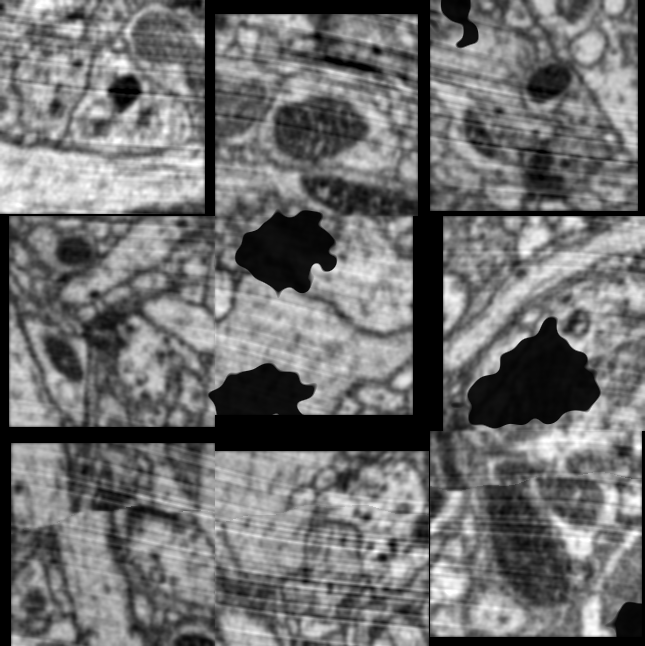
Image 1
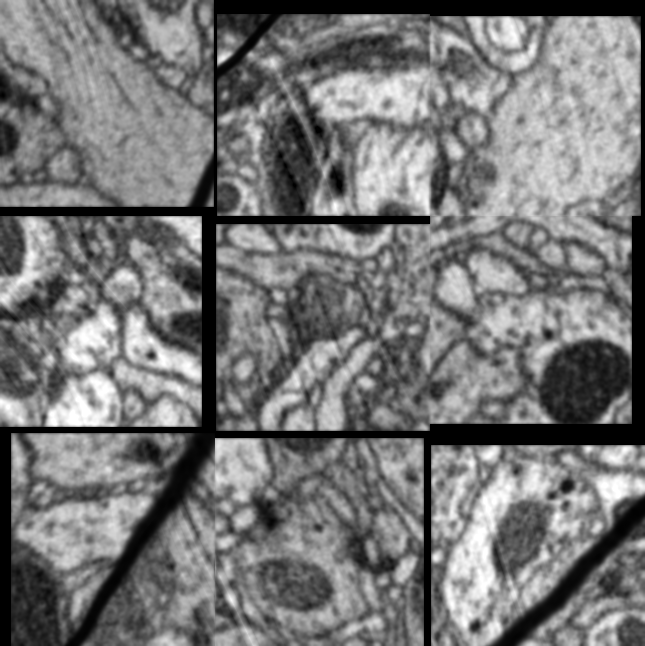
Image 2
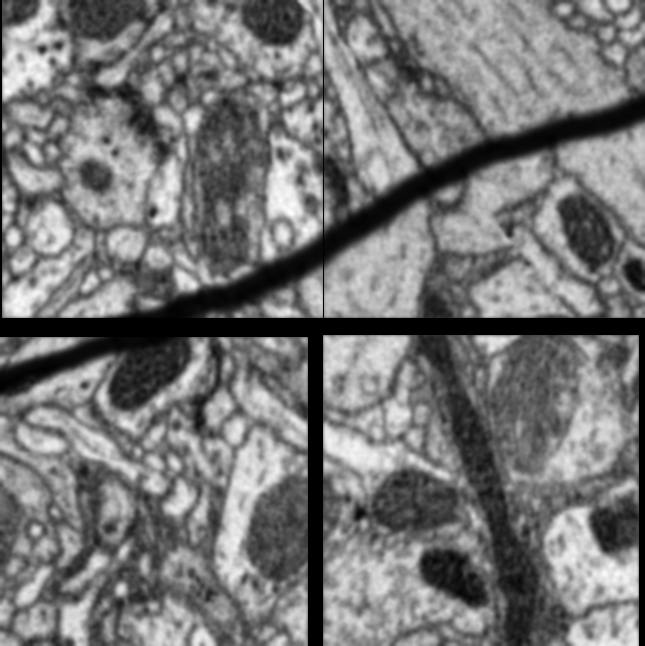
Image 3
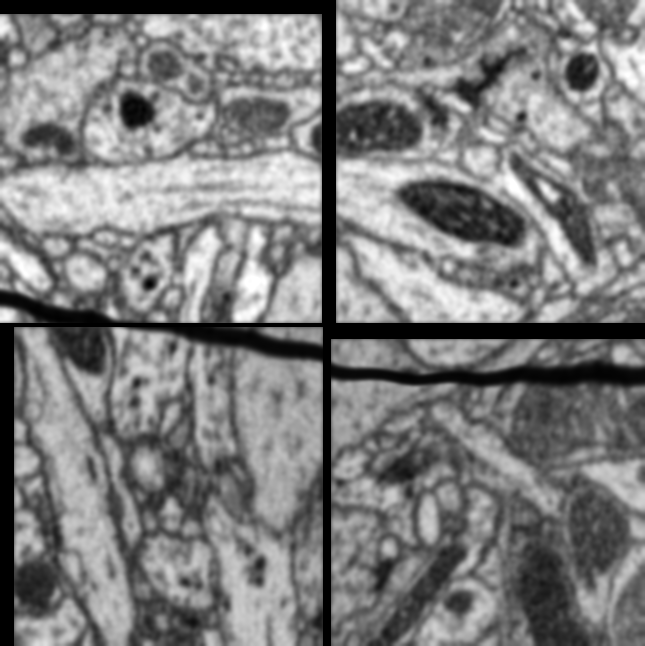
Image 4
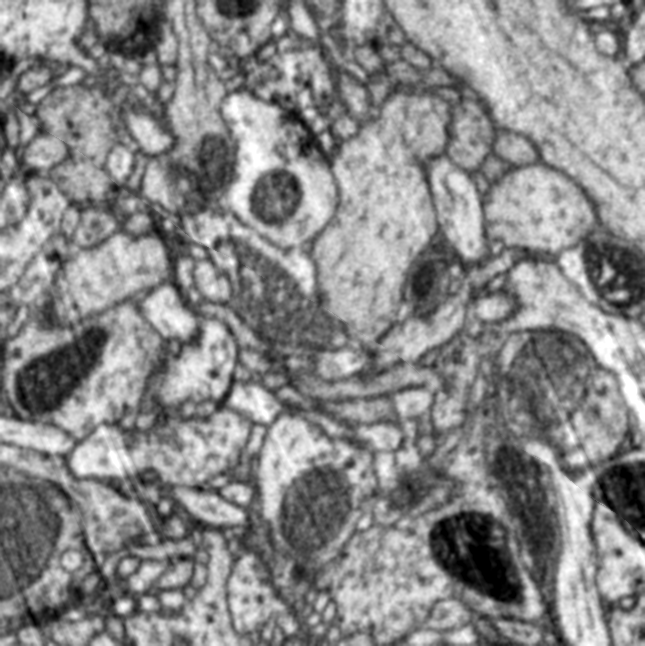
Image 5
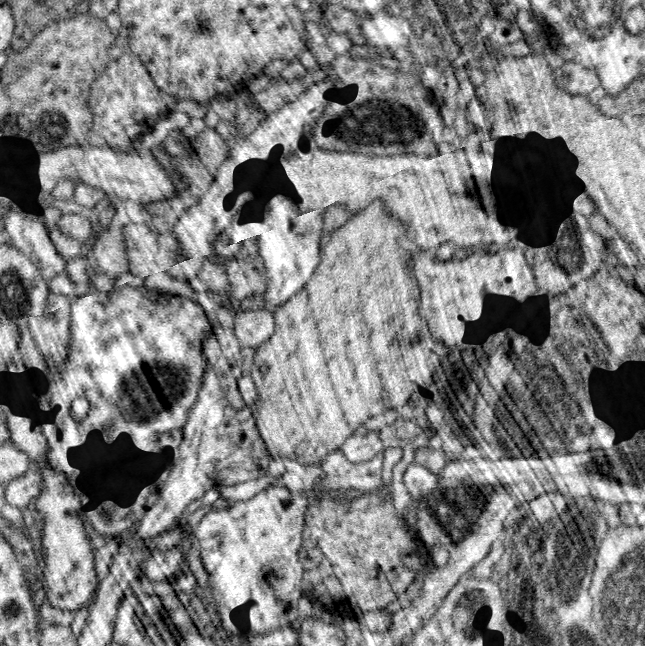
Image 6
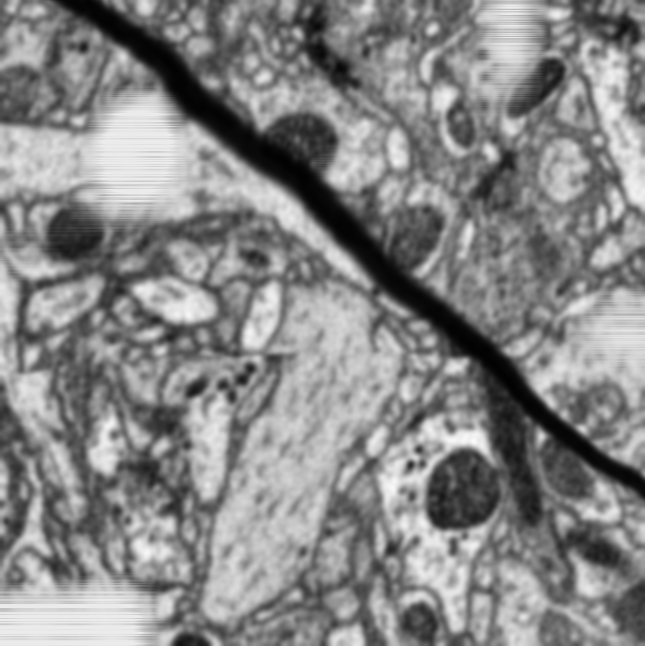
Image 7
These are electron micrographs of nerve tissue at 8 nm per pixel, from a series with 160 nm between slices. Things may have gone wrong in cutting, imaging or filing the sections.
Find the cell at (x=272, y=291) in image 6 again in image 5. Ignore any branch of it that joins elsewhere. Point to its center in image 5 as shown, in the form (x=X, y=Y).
(x=283, y=184)

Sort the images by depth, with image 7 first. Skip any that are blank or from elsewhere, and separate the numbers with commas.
7, 1, 4, 6, 2, 3, 5

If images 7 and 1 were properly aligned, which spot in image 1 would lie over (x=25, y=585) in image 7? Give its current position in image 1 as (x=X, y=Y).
(x=18, y=586)

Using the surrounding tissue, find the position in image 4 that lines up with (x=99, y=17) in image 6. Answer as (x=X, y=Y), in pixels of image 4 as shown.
(x=115, y=29)

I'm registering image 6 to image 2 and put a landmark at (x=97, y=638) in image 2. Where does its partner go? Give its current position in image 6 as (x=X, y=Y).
(x=549, y=419)

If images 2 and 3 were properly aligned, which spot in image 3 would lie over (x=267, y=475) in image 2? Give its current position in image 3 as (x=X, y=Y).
(x=52, y=65)

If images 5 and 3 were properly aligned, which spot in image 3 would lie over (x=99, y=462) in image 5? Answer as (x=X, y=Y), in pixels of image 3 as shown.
(x=73, y=434)

